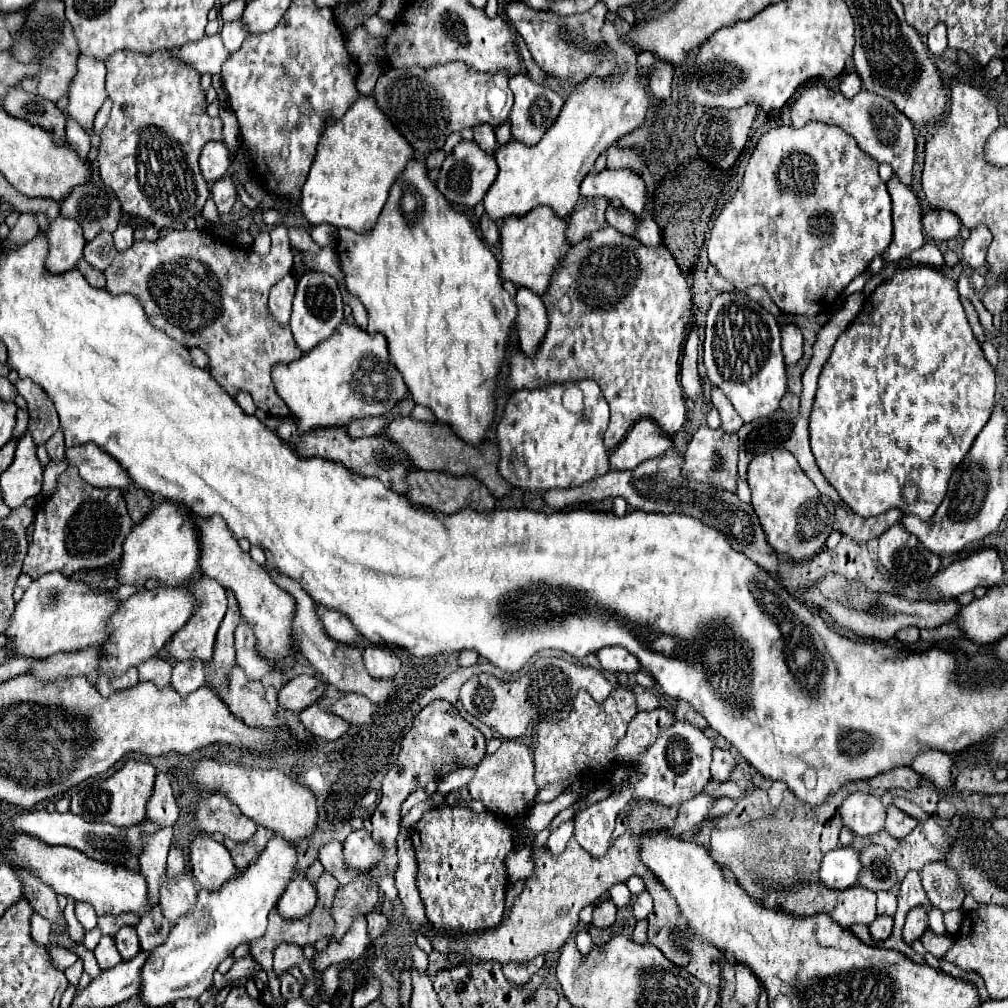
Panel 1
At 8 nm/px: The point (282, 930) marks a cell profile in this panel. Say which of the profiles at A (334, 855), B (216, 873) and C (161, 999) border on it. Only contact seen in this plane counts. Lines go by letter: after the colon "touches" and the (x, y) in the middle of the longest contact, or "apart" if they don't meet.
A: touches (332, 875)
B: apart
C: touches (265, 929)

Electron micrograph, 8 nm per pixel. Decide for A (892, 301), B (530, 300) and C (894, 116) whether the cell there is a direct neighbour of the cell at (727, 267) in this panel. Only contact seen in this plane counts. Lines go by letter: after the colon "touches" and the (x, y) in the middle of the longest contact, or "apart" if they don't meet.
A: apart
B: apart
C: touches (845, 132)

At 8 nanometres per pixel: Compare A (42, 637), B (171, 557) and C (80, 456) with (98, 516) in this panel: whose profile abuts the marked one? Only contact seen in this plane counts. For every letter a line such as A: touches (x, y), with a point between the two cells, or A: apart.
A: touches (53, 571)
B: touches (124, 542)
C: touches (89, 483)

